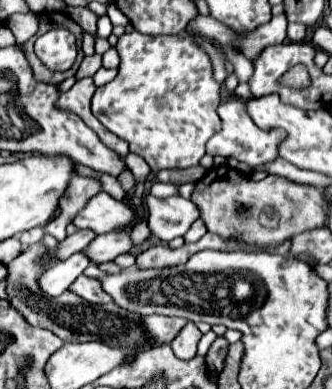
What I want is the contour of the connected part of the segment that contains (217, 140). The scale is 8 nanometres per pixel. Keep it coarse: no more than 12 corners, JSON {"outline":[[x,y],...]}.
{"outline":[[242,99],[220,105],[222,131],[208,155],[260,167],[278,157],[284,131],[262,131]]}

